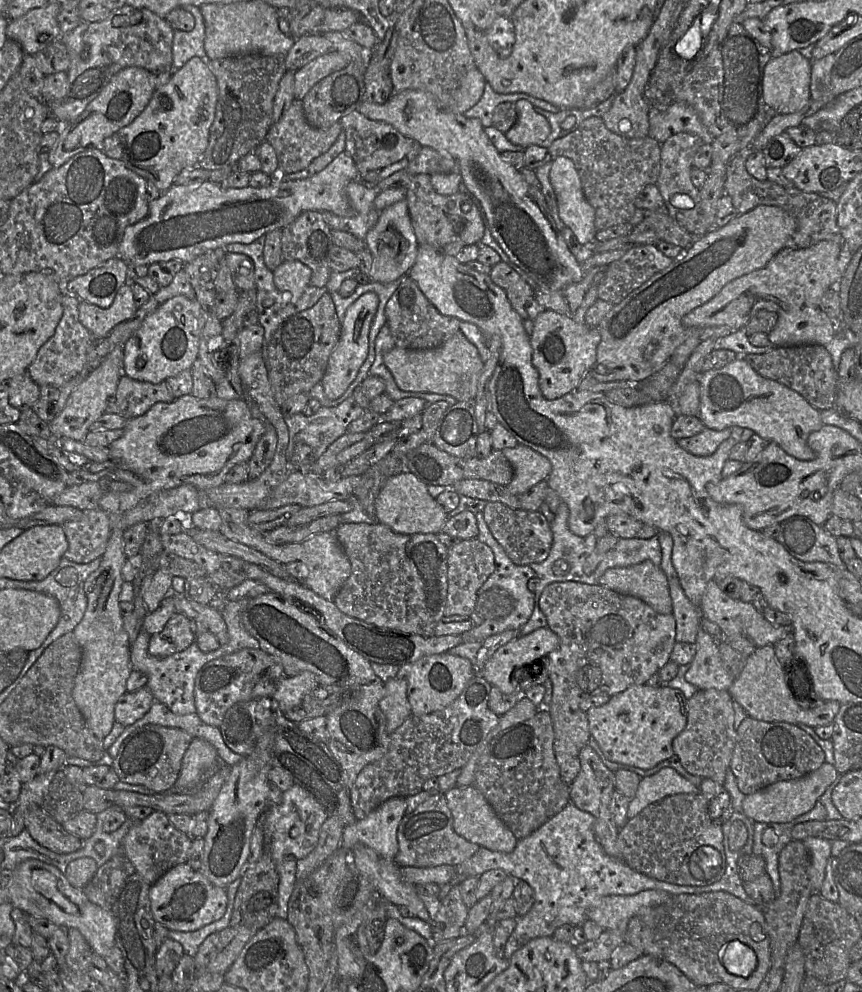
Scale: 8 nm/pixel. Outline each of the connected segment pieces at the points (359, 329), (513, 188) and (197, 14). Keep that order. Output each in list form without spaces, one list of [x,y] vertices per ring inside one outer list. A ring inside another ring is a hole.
[[[367,292],[347,308],[344,321],[341,324],[339,341],[329,357],[327,368],[321,381],[327,398],[331,400],[338,399],[355,380],[360,367],[366,360],[369,331],[378,303],[377,294]]]
[[[404,90],[393,93],[383,104],[363,101],[357,110],[363,116],[374,121],[383,121],[407,138],[418,142],[422,147],[430,147],[438,152],[446,153],[454,158],[459,165],[459,173],[462,183],[474,197],[480,209],[485,229],[490,226],[493,237],[503,249],[510,260],[520,267],[528,277],[541,289],[561,291],[567,285],[577,283],[585,274],[595,267],[606,268],[613,261],[620,259],[629,248],[594,253],[585,262],[579,263],[567,247],[560,231],[552,219],[545,197],[540,188],[529,184],[520,170],[505,161],[501,153],[490,141],[481,121],[477,118],[467,118],[463,114],[457,114],[447,109],[437,107],[431,94],[420,90]]]
[[[183,5],[182,9],[190,12],[195,18],[195,27],[190,32],[174,31],[172,55],[173,68],[179,70],[191,58],[199,57],[207,62],[205,51],[205,22],[199,7]]]

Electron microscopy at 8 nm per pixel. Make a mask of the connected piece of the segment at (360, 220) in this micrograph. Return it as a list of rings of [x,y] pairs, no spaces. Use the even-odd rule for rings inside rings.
[[[356,179],[347,185],[346,194],[352,215],[342,217],[325,211],[321,212],[323,220],[331,230],[348,232],[364,241],[368,231],[378,221],[381,212],[374,207],[374,199],[378,193],[373,187],[367,187],[361,179]]]

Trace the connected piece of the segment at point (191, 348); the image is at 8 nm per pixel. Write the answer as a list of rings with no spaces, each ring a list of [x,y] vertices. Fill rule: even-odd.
[[[175,296],[168,299],[143,320],[140,327],[124,344],[123,374],[137,381],[158,384],[184,370],[190,369],[198,358],[199,342],[204,324],[205,314],[196,299],[189,299],[184,296]],[[138,359],[144,360],[142,368],[136,366]]]

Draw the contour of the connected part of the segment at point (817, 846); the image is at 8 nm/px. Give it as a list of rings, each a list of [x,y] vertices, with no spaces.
[[[807,837],[802,840],[808,850],[811,859],[809,880],[813,893],[819,893],[826,872],[826,866],[832,857],[831,841],[824,838]]]

